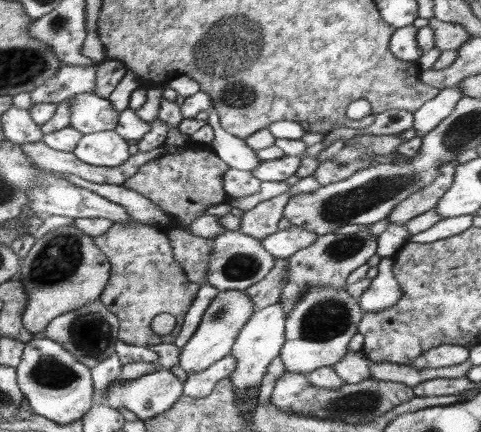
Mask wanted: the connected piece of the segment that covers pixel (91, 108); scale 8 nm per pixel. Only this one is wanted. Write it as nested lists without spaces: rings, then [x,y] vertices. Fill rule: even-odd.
[[[92,92],[79,93],[71,101],[69,126],[85,135],[97,131],[114,130],[119,121],[119,113],[120,111],[117,111],[108,99]]]

